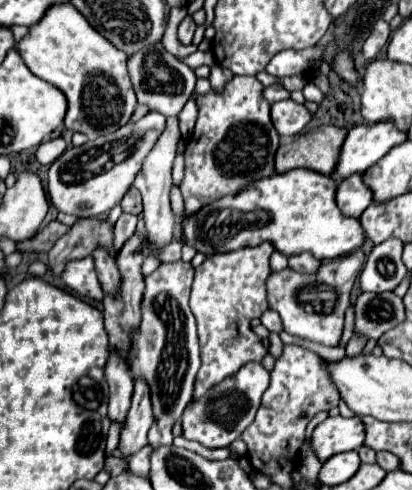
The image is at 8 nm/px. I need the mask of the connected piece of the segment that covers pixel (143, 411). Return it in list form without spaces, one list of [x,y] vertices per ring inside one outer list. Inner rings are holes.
[[[139,376],[133,378],[133,384],[135,384],[133,402],[125,428],[121,430],[121,444],[119,444],[119,450],[123,452],[125,460],[129,458],[129,452],[137,452],[137,448],[143,448],[147,444],[147,432],[153,424],[149,384]]]

